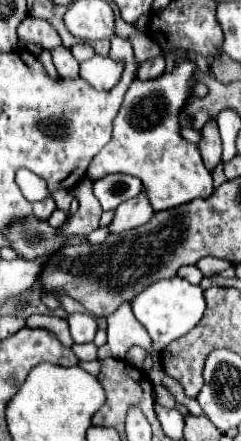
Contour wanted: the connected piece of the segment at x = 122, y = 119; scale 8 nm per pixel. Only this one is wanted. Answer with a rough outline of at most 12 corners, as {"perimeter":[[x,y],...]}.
{"perimeter":[[199,67],[135,79],[87,169],[141,179],[153,211],[213,193],[179,115]]}

